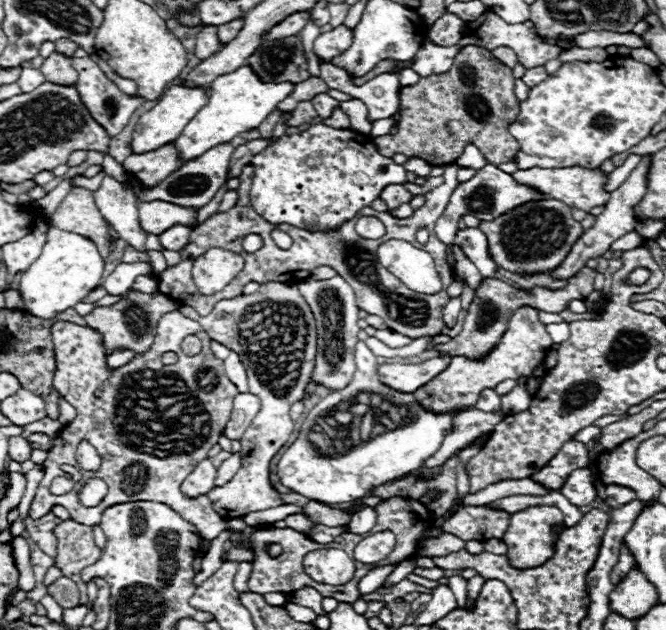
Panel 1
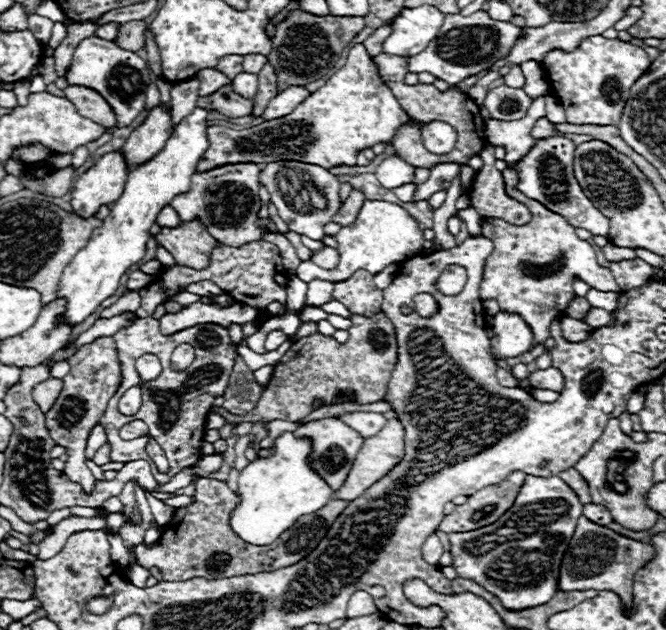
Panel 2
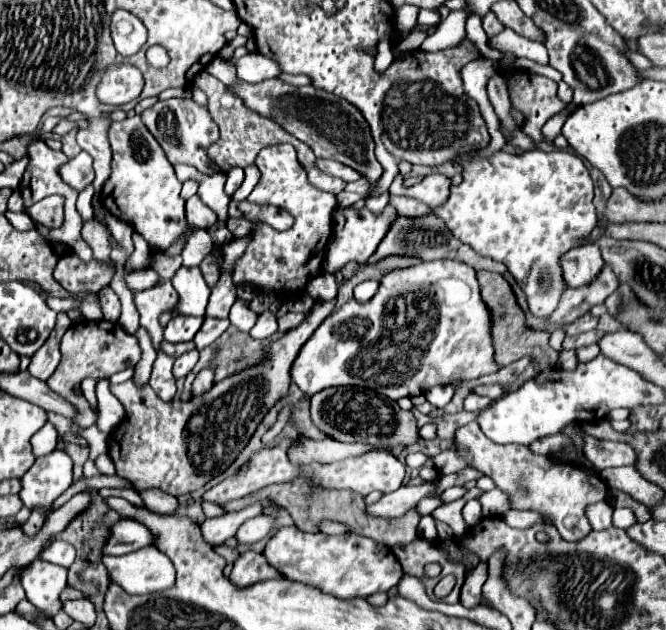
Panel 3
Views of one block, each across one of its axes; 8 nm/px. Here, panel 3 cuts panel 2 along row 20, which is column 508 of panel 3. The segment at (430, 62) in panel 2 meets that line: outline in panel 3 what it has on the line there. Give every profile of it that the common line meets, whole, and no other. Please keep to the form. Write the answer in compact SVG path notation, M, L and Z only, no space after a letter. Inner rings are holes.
M476 422L456 430L454 446L440 452L434 460L440 474L454 474L464 468L474 468L492 478L498 490L508 494L510 510L532 510L544 520L550 520L564 540L582 540L592 526L586 518L586 506L608 500L608 484L600 472L588 472L572 462L554 462L548 456L534 454L528 446L494 444L484 436Z

